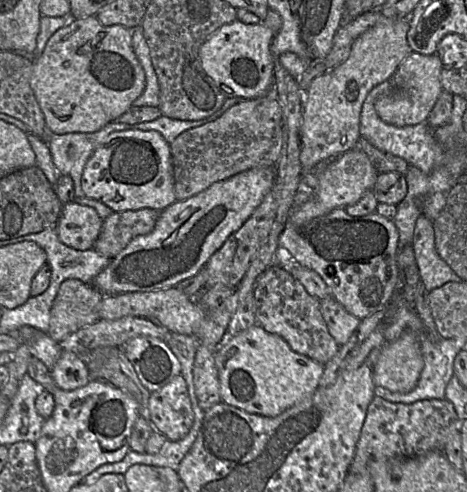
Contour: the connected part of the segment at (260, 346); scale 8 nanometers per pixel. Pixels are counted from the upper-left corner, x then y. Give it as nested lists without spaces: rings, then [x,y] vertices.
[[[258,325],[235,336],[226,334],[223,341],[215,348],[214,359],[218,371],[221,401],[247,413],[266,417],[278,416],[308,398],[318,388],[325,369],[325,365],[293,352],[281,337],[267,333]]]

